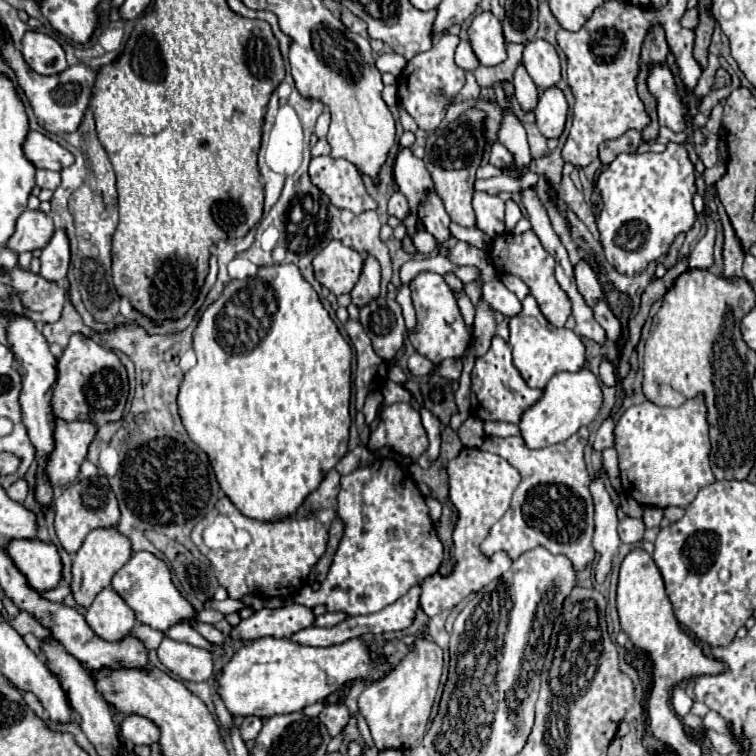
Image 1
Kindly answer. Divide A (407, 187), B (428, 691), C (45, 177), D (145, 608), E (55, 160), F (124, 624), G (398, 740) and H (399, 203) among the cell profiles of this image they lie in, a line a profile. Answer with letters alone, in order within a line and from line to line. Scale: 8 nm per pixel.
A
B G
C
D
E
F
H

